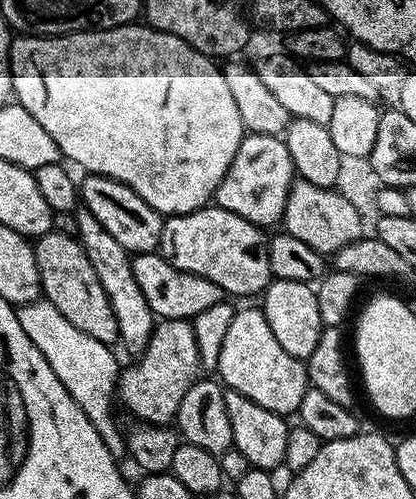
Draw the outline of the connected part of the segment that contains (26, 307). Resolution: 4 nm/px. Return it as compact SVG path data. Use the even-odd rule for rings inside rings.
M45 301L37 303L24 303L17 308L20 329L28 333L32 345L44 353L48 365L52 365L52 373L60 377L60 385L68 389L70 396L84 409L88 421L100 433L100 441L108 445L110 452L116 457L127 454L126 441L123 432L118 432L118 427L114 424L114 415L110 410L116 407L116 388L118 386L118 376L120 374L120 362L113 355L111 348L107 344L96 341L96 337L88 337L56 305Z

